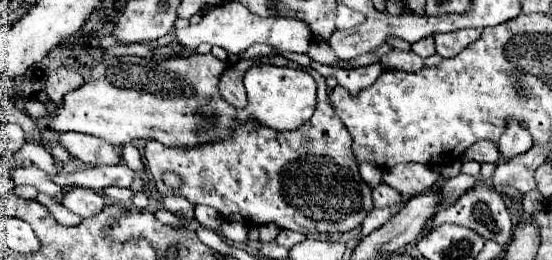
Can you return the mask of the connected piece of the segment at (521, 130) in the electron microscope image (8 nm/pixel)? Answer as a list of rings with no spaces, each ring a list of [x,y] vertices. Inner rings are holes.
[[[508,119],[506,131],[498,141],[498,149],[500,149],[500,155],[504,159],[512,159],[514,155],[528,151],[532,147],[532,143],[534,141],[532,141],[532,135],[528,133],[526,125],[516,121],[516,119]]]

